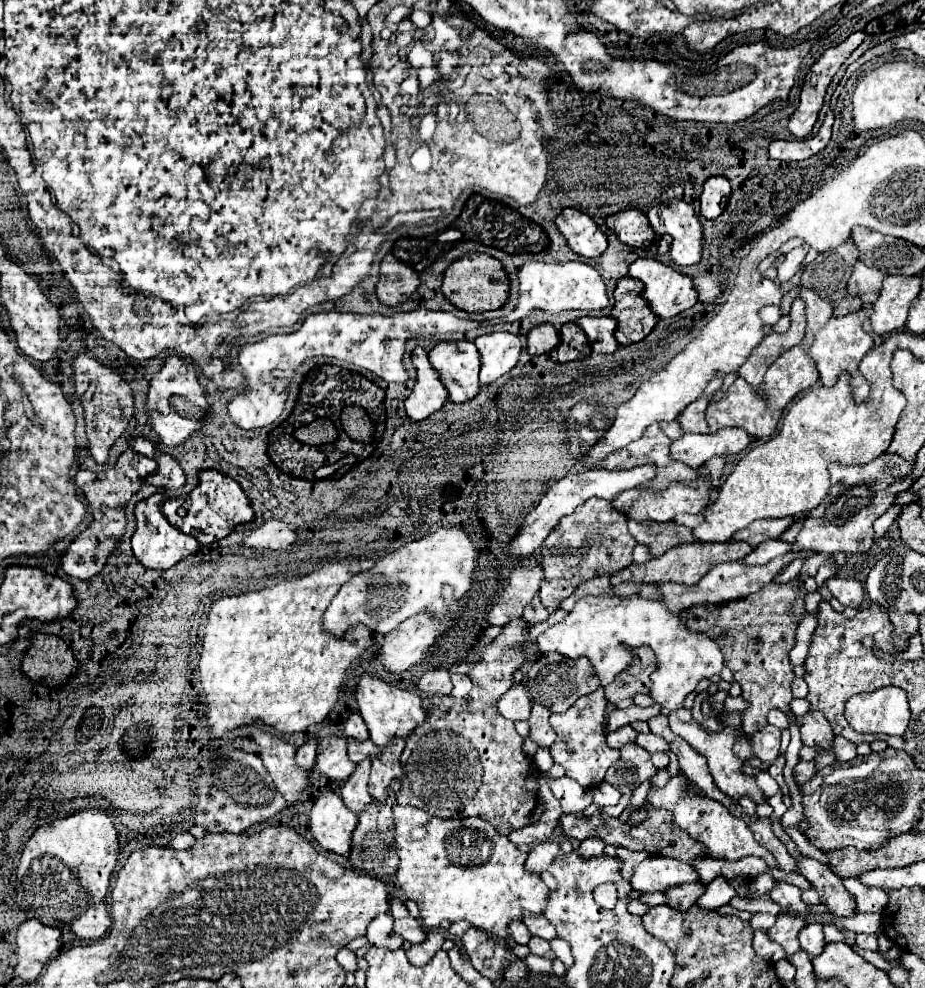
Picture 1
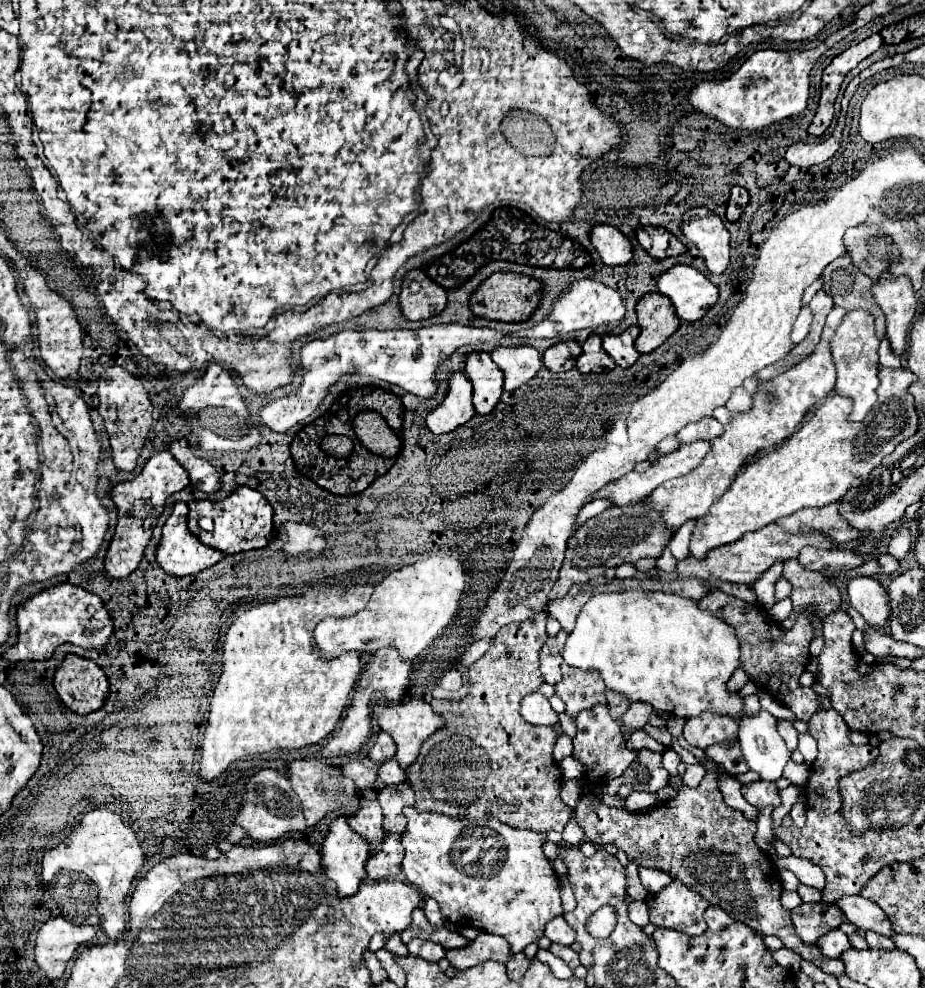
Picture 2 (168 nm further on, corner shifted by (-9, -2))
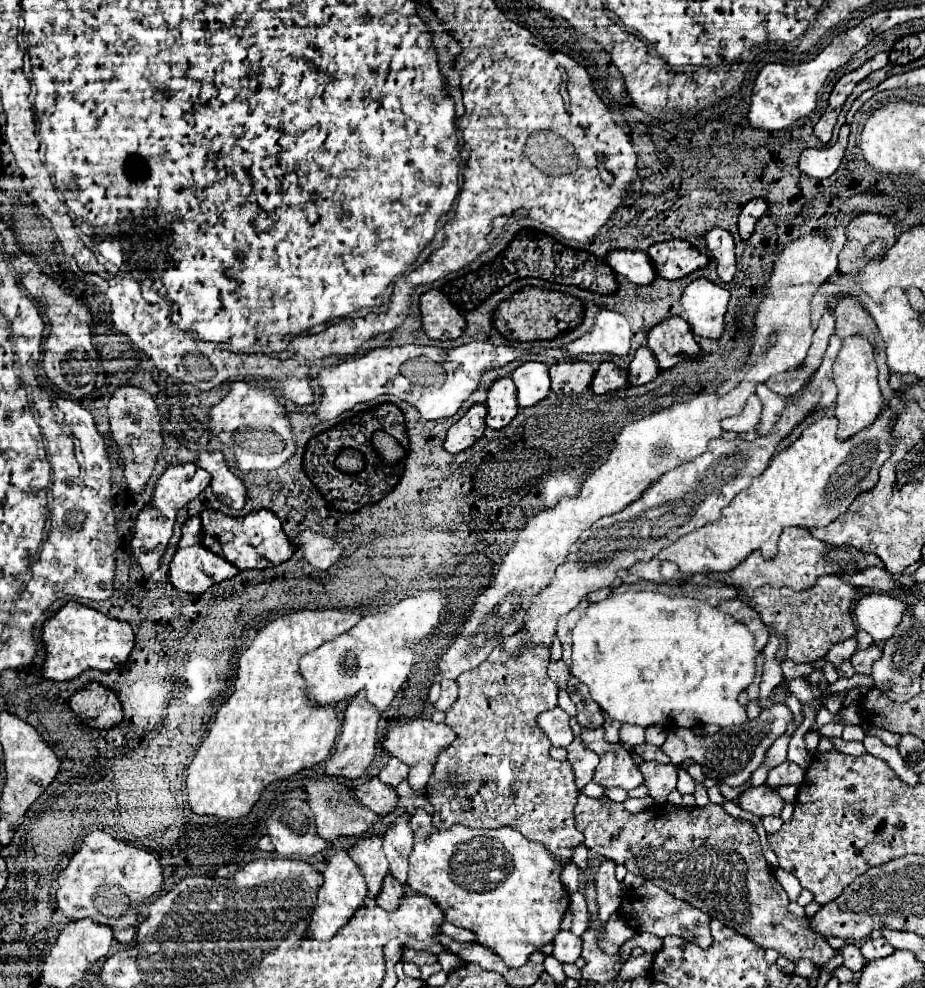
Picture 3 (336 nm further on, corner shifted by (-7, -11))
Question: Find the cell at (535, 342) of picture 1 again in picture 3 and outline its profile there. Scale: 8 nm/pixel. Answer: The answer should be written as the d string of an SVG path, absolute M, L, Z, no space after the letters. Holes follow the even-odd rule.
M558 362L550 366L550 380L552 390L570 394L570 392L584 392L590 386L594 376L594 368L590 362Z

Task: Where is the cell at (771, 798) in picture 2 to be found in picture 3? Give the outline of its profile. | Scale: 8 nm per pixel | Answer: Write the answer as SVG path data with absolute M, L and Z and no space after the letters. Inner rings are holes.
M768 786L750 788L740 796L740 808L752 812L756 816L780 816L784 808L784 800L780 794Z

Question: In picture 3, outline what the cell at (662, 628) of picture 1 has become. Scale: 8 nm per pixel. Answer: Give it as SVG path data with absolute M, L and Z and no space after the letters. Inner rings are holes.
M624 592L624 594L610 594L608 598L594 602L588 606L586 614L578 620L578 624L572 630L572 664L570 674L584 682L590 688L590 696L596 700L596 704L614 720L624 724L638 724L638 726L652 726L660 724L668 728L698 728L698 726L716 726L716 728L730 728L730 726L742 726L746 724L746 708L740 706L738 694L746 690L754 678L754 660L758 656L758 650L754 646L754 634L748 632L748 628L742 622L736 622L732 616L720 612L718 608L708 606L702 600L686 598L686 596L664 596L660 592Z

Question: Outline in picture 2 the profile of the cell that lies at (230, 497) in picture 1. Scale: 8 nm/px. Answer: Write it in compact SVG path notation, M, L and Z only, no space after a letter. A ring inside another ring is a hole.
M238 487L230 497L226 497L224 501L218 501L218 503L192 501L190 515L188 515L188 527L208 547L214 547L222 553L234 555L234 553L242 553L242 551L250 551L250 549L262 549L276 537L272 515L274 515L274 511L260 491L250 489L250 487ZM200 517L214 519L216 527L212 533L200 529L200 525L198 525Z

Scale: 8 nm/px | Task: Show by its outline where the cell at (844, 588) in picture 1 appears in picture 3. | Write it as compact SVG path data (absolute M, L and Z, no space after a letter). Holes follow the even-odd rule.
M864 594L858 598L854 614L858 630L868 632L874 642L884 642L892 638L904 610L906 604L890 594Z

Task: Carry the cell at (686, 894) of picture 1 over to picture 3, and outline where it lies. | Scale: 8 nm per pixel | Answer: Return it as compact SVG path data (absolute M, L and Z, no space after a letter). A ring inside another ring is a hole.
M644 882L630 896L624 894L622 904L620 904L620 912L624 914L624 918L628 920L628 924L632 928L640 930L640 932L650 932L650 934L654 934L658 938L664 938L664 936L680 936L684 940L690 940L690 942L698 944L700 948L706 948L706 946L712 944L710 918L702 910L686 904L684 900L674 898L672 894L668 894L666 890L658 888L652 882Z

